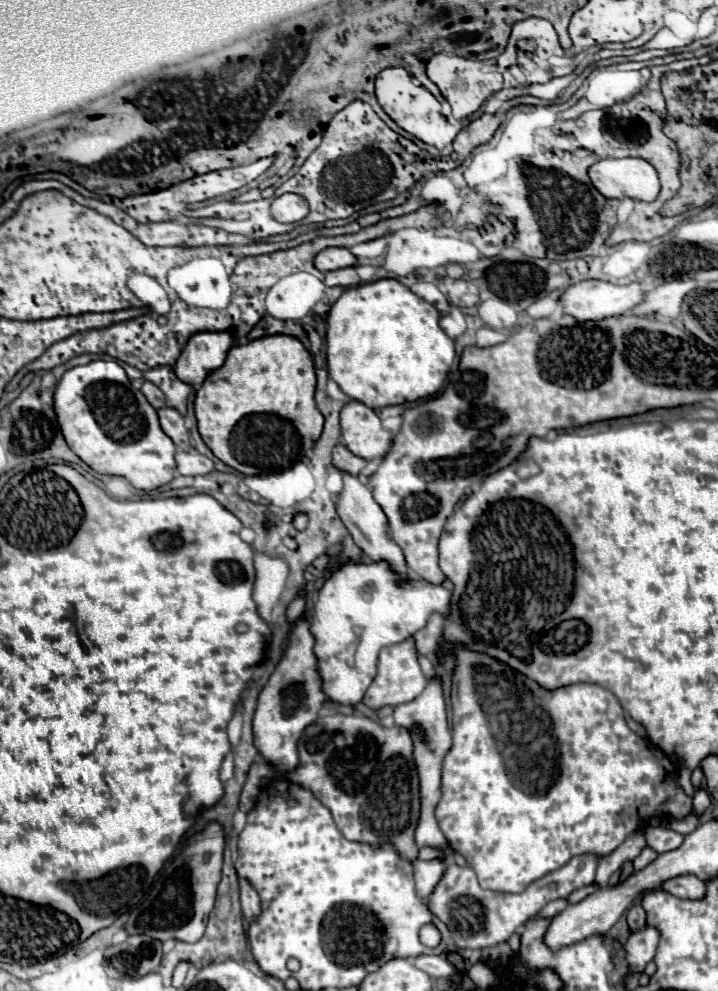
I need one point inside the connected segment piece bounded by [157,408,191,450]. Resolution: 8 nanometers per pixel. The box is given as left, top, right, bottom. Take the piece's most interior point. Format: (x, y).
(171, 421)

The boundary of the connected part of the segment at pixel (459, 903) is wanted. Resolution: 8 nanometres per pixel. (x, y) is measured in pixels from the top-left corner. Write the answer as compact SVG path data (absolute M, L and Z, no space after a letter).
M577 856L565 868L559 868L557 872L551 872L551 874L535 880L521 894L483 890L477 882L475 872L469 866L457 866L455 862L451 862L451 864L447 864L443 878L439 880L439 884L435 886L435 890L429 896L429 910L439 920L445 922L445 926L449 928L449 932L459 948L497 946L501 942L507 942L509 936L519 926L523 926L531 916L535 916L549 902L567 898L573 890L593 884L597 862L599 860L595 856Z

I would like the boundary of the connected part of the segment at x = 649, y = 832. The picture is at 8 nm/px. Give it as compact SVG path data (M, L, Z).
M649 826L645 830L645 838L647 838L647 846L659 854L671 852L683 844L683 834L663 826Z

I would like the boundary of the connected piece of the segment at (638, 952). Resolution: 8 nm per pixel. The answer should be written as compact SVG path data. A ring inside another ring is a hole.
M643 928L639 932L633 932L625 944L625 960L627 960L627 968L629 974L637 974L643 972L647 962L655 956L655 948L657 948L657 940L659 940L659 932L655 928Z

